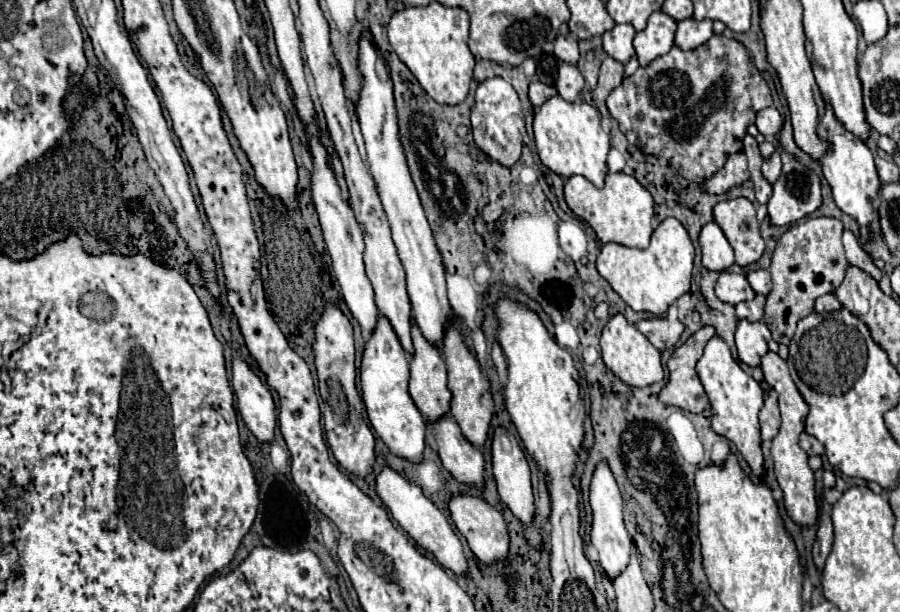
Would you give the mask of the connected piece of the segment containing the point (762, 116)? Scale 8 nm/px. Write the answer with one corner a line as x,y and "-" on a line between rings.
771,106
771,108
763,108
757,112
755,126
765,138
773,138
781,130
783,120
781,120
781,114

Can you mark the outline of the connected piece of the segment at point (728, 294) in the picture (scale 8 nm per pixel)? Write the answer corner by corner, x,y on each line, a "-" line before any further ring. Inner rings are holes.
721,272
715,286
715,294
721,302
733,304
733,306
755,298
755,292
751,290
747,278
743,274
733,274
733,272

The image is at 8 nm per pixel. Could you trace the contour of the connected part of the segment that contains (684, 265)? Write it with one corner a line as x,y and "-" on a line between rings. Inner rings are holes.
665,218
653,230
651,242
643,250
621,246
615,242
603,244
597,256
597,270
633,310
661,316
679,296
689,292
693,258
695,248
683,224
675,218

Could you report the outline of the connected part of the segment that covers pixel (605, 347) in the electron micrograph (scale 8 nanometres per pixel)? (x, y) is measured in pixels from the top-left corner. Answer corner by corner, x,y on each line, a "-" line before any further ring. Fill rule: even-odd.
615,314
603,328
601,334
601,350
603,350
603,362
607,368
619,376
625,384
633,386
649,386
653,382
663,380
663,366
661,366
661,354
659,350
635,328
635,324
629,324
623,314

